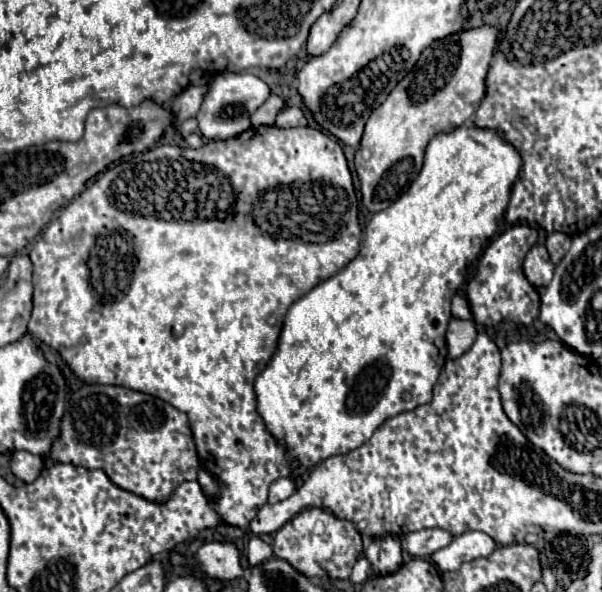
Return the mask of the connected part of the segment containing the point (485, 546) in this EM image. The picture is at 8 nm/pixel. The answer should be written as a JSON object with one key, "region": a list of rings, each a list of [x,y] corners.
{"region":[[[466,531],[464,535],[454,537],[450,545],[432,553],[430,561],[440,571],[456,571],[464,561],[490,555],[494,549],[496,549],[496,543],[492,541],[492,537],[484,535],[482,531]]]}

